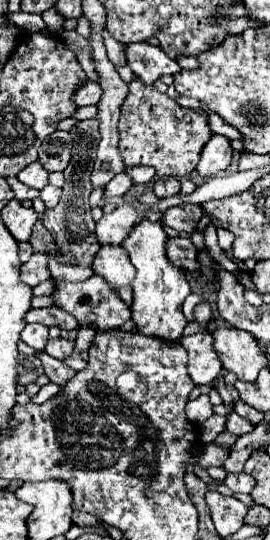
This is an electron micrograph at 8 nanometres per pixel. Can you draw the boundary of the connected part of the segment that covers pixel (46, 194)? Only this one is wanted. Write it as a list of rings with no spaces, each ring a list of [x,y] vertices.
[[[46,186],[42,192],[40,192],[40,198],[42,198],[42,202],[46,204],[46,208],[54,208],[56,204],[58,204],[58,200],[60,200],[60,188],[56,188],[56,186]]]

